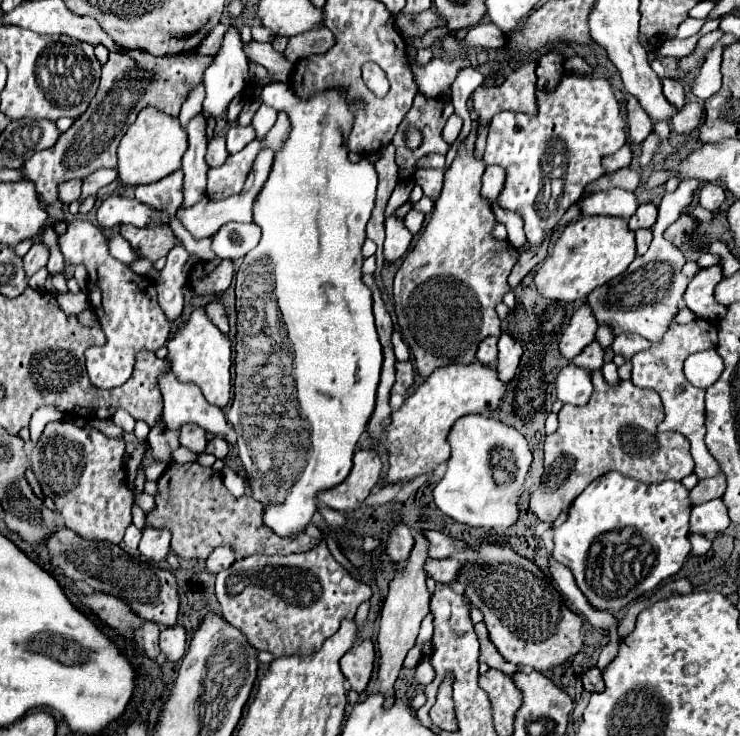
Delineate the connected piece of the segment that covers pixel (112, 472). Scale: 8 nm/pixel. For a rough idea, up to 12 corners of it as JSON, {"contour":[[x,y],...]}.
{"contour":[[48,423],[30,467],[64,525],[120,543],[126,443]]}

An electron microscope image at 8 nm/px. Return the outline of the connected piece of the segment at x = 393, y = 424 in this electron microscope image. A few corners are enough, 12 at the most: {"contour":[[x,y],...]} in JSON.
{"contour":[[496,367],[436,369],[390,415],[380,483],[414,481],[450,457],[462,415],[494,411]]}

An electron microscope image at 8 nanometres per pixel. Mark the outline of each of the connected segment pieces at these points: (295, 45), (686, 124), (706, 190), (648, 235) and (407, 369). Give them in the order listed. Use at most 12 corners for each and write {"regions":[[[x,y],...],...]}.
{"regions":[[[326,27],[290,37],[284,49],[296,63],[334,45]],[[690,101],[672,117],[672,127],[688,135],[702,123],[702,103]],[[718,183],[700,187],[698,203],[716,211],[724,201],[724,189]],[[650,229],[636,231],[636,253],[646,253],[652,241]],[[396,361],[396,383],[392,393],[406,395],[414,385],[410,361]]]}

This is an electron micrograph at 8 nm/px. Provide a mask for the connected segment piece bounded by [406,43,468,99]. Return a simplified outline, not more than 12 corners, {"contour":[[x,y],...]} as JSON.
{"contour":[[406,43],[406,61],[418,93],[438,97],[468,61],[452,59],[416,63],[416,47]]}

